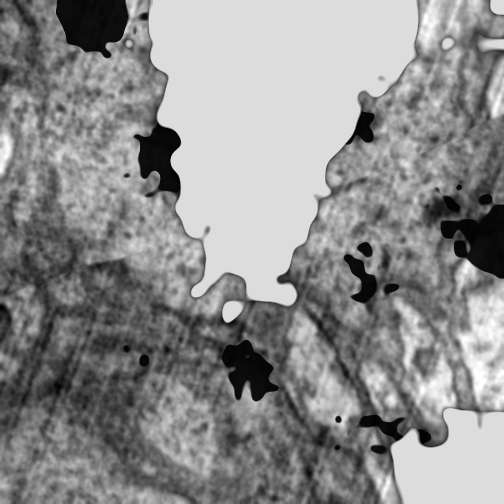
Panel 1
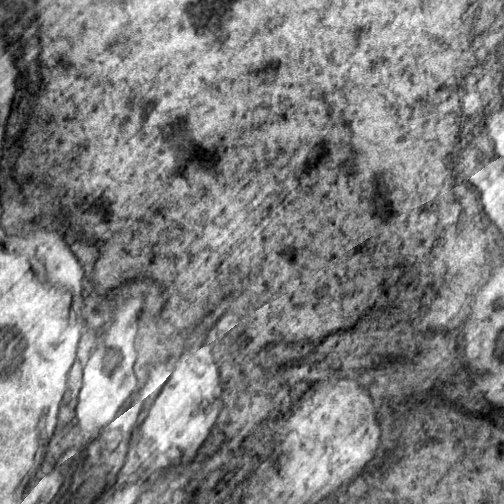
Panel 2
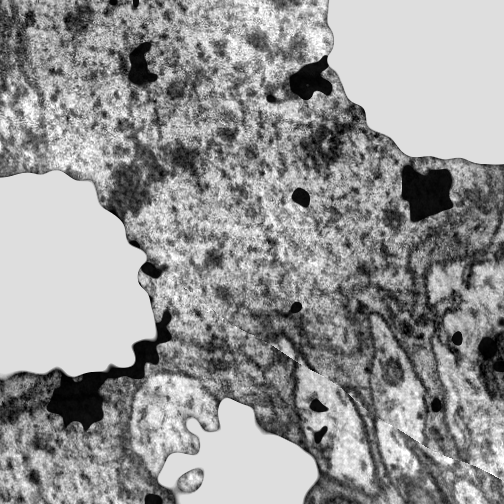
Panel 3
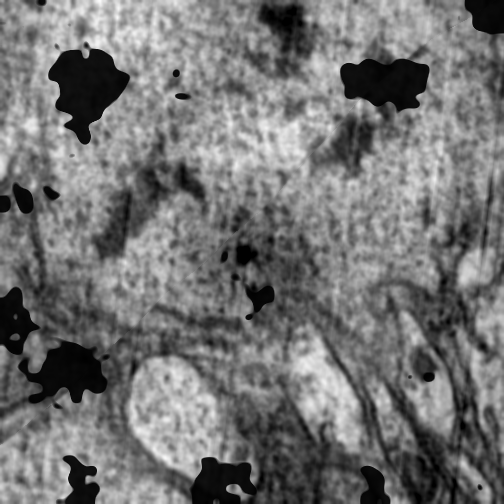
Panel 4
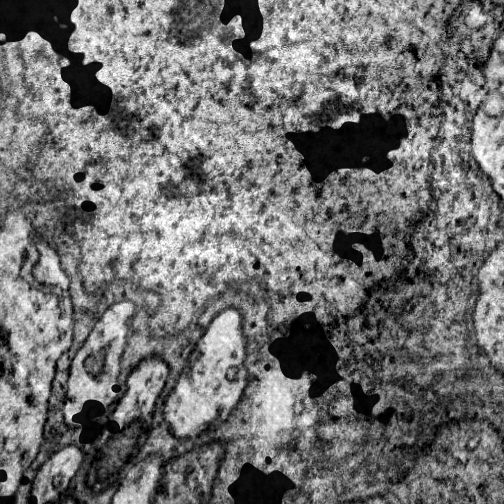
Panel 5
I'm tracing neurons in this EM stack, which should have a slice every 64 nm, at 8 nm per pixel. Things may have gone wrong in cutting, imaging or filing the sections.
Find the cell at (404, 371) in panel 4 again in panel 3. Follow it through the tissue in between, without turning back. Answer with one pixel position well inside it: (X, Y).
(399, 396)

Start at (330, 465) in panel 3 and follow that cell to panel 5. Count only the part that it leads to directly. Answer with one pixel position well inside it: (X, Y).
(211, 382)

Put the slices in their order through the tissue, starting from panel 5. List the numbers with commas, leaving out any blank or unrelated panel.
5, 1, 2, 4, 3

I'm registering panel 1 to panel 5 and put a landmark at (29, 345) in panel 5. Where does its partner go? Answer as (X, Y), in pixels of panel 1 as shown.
(492, 337)

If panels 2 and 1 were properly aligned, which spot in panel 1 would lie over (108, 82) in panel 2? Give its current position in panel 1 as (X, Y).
(392, 102)

